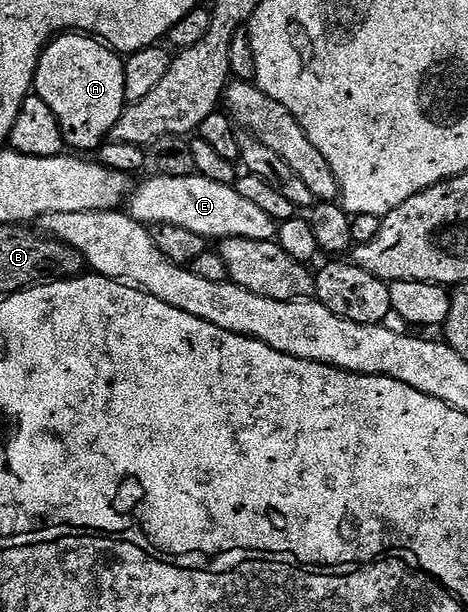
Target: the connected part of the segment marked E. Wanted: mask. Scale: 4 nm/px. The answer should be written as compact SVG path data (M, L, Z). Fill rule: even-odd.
M199 175L153 176L141 185L139 182L138 188L130 197L130 215L140 224L151 227L158 223L174 223L176 227L186 227L186 231L195 231L209 239L237 237L259 241L277 240L278 222L256 204L249 203L243 195L238 195L235 185L214 183L214 179L206 179Z

